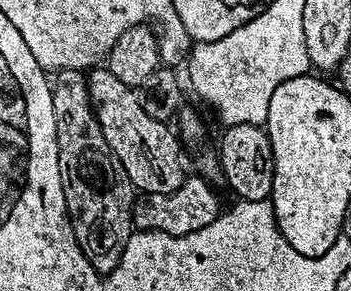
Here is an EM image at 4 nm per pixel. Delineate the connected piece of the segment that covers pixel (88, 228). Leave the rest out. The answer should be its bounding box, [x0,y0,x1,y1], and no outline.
[52,69,135,275]

